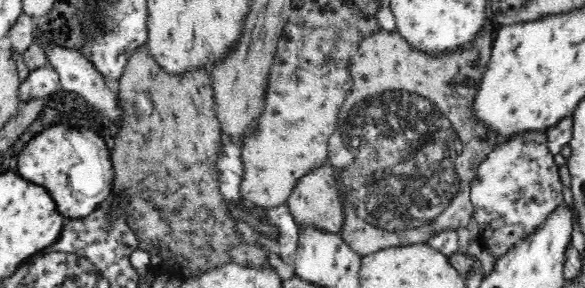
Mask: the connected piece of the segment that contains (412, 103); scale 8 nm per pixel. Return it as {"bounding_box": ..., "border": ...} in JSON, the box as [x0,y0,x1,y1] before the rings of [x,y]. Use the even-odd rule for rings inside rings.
{"bounding_box":[327,20,498,258],"border":[[[487,20],[483,27],[475,34],[472,42],[466,46],[459,46],[441,53],[423,52],[409,45],[405,37],[397,30],[387,31],[381,28],[360,39],[359,47],[353,51],[349,58],[349,76],[352,80],[352,89],[339,111],[338,124],[335,131],[328,139],[327,163],[335,168],[339,178],[341,204],[343,207],[343,222],[340,227],[340,236],[353,251],[362,258],[386,247],[408,246],[409,244],[422,244],[437,237],[441,231],[447,229],[465,229],[474,213],[474,206],[470,198],[470,187],[476,175],[477,168],[498,143],[498,132],[491,126],[485,126],[474,111],[475,99],[479,92],[482,77],[487,70],[487,65],[493,49],[493,28],[491,20]]]}

